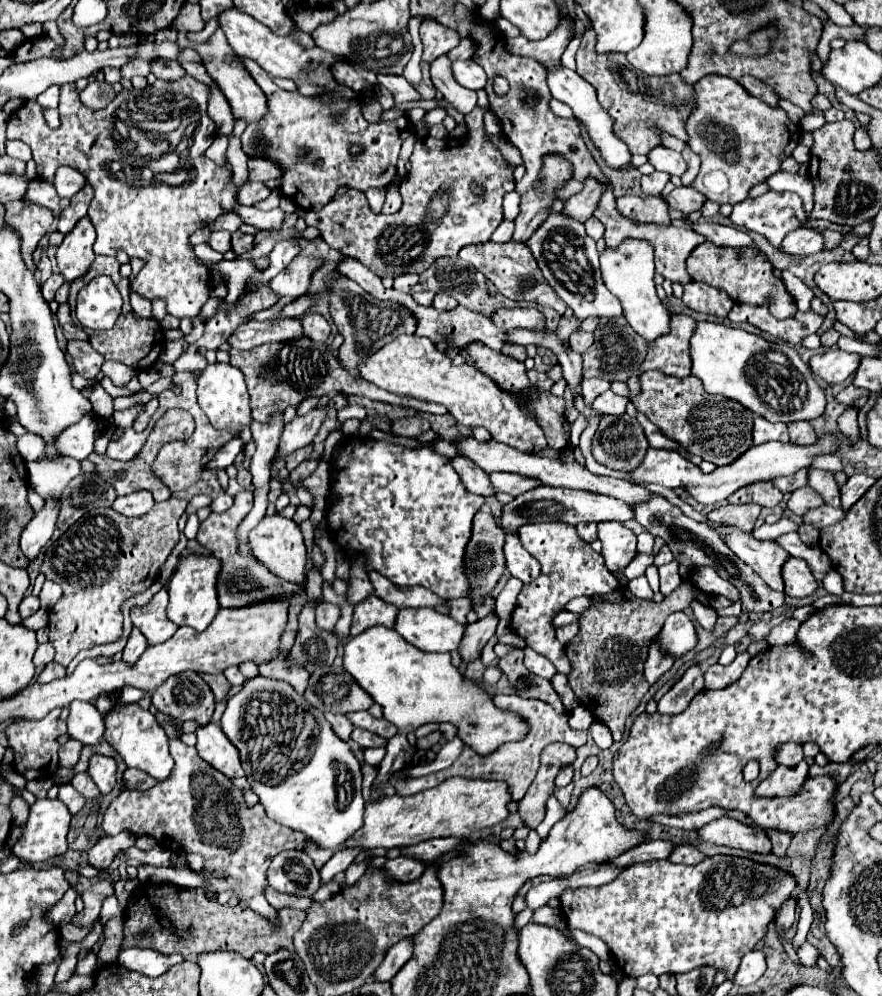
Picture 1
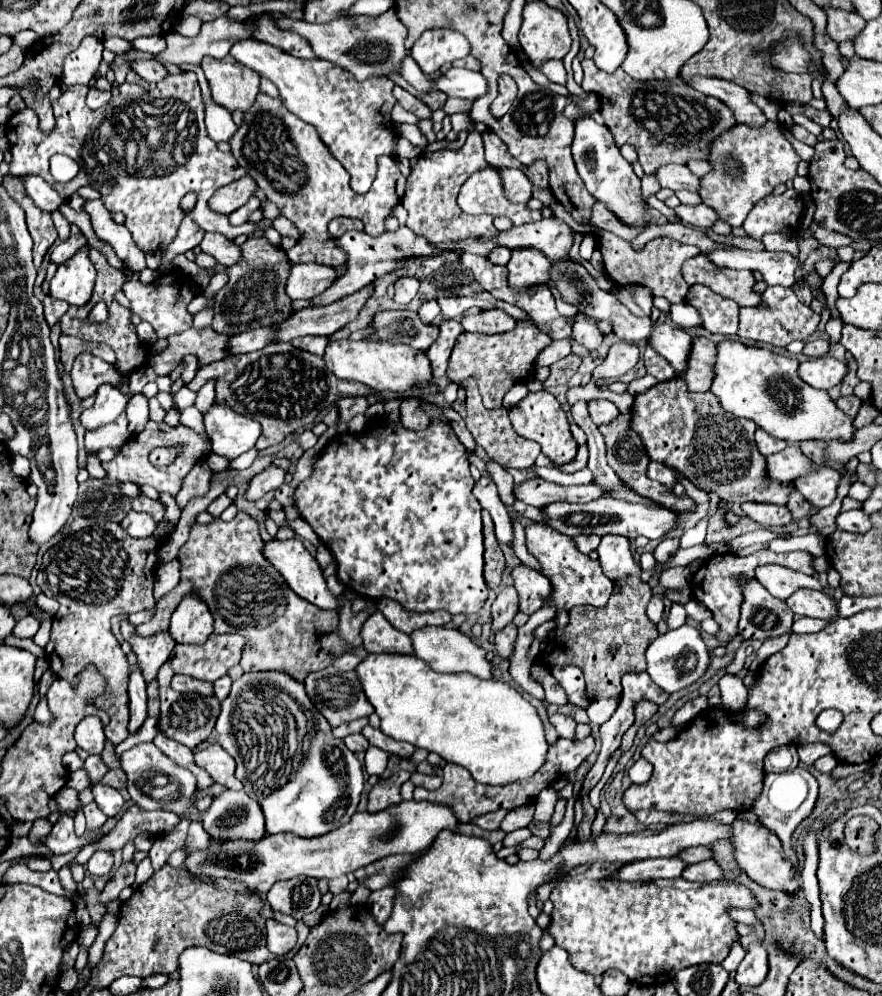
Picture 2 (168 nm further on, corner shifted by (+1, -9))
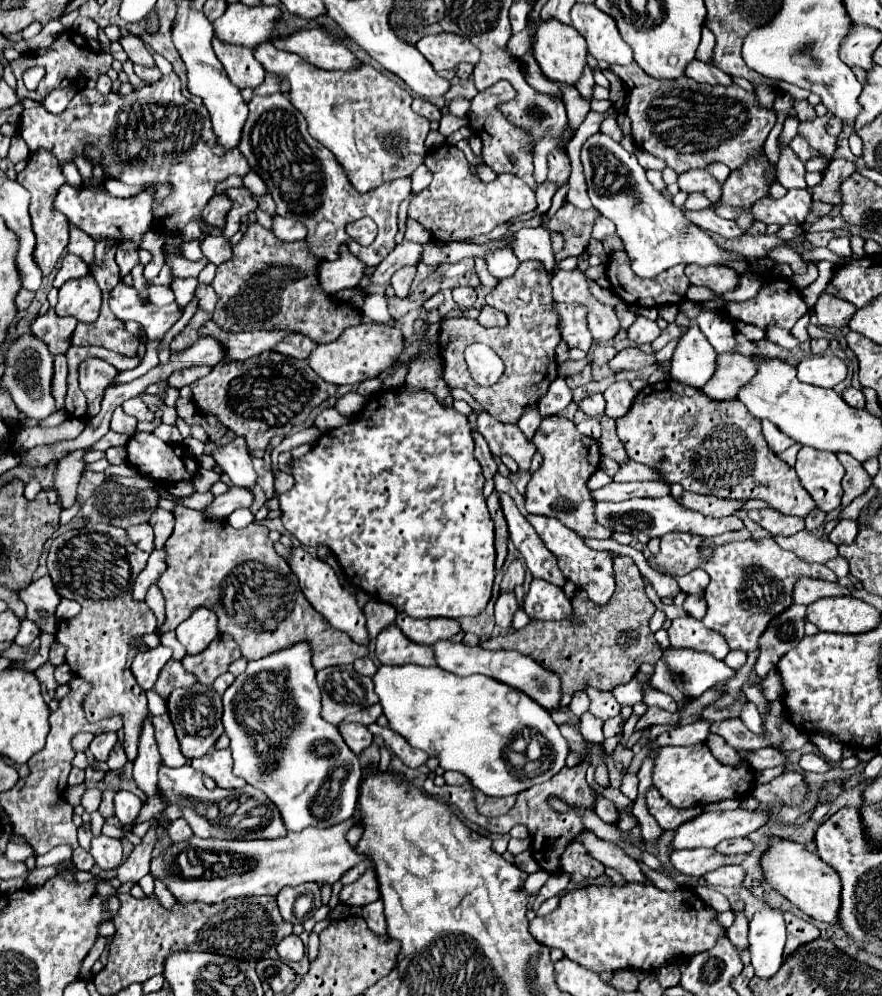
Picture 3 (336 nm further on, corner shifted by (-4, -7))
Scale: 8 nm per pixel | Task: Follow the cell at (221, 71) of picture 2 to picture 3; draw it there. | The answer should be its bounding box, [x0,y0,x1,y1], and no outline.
[213,36,265,88]

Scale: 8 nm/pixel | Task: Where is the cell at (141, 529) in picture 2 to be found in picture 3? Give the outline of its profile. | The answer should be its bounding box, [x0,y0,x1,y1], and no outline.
[127,524,153,552]

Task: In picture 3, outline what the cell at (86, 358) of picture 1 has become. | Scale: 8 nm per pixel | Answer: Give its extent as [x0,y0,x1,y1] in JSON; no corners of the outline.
[79,358,117,416]

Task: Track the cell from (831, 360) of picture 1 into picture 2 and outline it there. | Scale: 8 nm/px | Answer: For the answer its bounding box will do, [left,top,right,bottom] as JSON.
[798,356,848,390]

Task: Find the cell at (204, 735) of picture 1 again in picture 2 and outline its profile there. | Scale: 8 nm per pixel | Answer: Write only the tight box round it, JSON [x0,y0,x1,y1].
[194,742,242,790]

